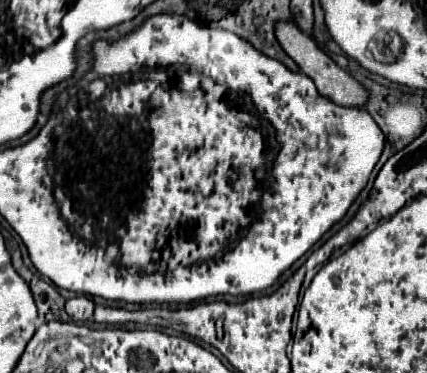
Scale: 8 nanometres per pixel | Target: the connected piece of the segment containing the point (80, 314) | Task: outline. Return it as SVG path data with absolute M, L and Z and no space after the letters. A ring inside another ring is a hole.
M75 296L75 298L69 298L67 302L65 302L65 312L73 318L73 320L77 320L77 322L85 322L85 320L89 320L91 318L91 314L93 314L93 302L89 300L89 298L85 298L85 296Z

